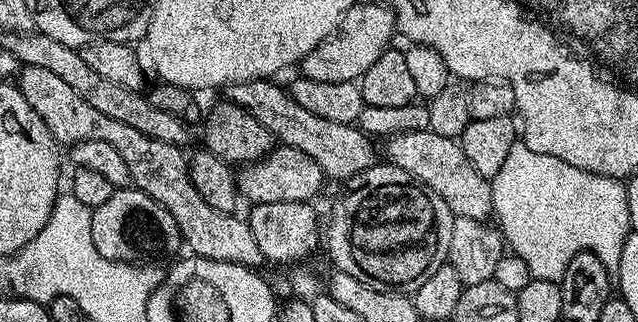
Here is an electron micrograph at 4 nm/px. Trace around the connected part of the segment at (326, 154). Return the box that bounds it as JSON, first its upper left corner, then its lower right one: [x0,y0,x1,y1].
[227,79,378,181]

